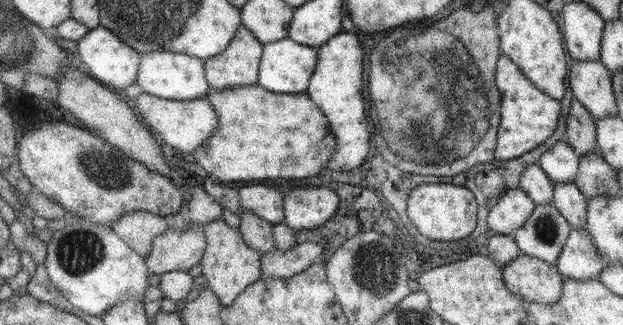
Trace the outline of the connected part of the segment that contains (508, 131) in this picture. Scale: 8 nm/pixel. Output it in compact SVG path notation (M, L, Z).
M506 56L495 62L495 87L500 93L500 120L497 126L493 158L504 161L518 158L542 144L553 132L560 116L561 104L540 92Z

